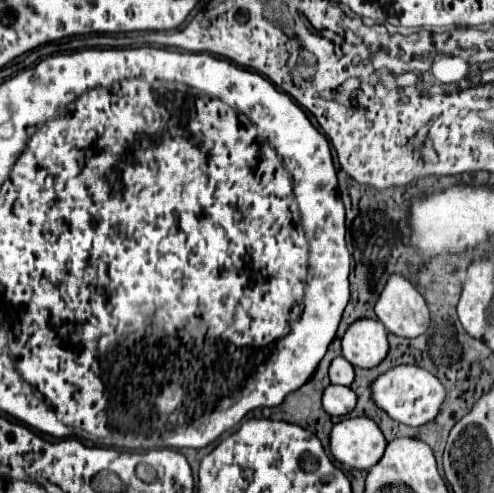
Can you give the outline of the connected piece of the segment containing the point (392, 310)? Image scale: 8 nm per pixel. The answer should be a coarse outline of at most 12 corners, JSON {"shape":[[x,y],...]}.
{"shape":[[399,273],[375,315],[389,333],[417,337],[431,321],[423,295]]}

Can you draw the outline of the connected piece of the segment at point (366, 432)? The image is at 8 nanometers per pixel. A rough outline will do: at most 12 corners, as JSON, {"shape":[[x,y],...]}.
{"shape":[[373,419],[331,427],[331,455],[371,469],[387,441]]}

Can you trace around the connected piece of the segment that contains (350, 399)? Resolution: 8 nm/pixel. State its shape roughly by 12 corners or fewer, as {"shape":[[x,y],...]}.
{"shape":[[325,387],[321,403],[329,415],[341,417],[355,409],[349,387]]}

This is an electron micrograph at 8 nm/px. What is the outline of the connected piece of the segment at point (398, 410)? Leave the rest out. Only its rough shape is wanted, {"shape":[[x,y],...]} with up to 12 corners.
{"shape":[[417,365],[391,367],[369,393],[391,419],[419,427],[445,399]]}

